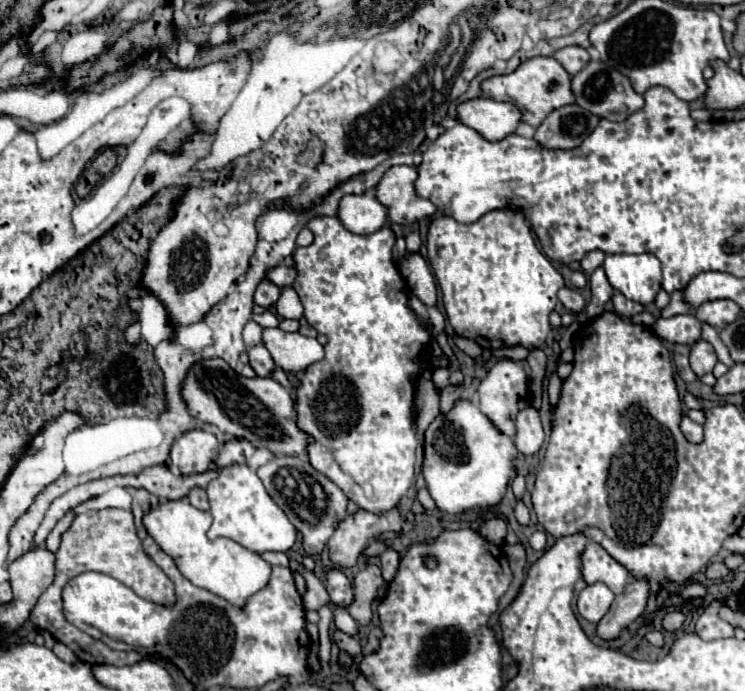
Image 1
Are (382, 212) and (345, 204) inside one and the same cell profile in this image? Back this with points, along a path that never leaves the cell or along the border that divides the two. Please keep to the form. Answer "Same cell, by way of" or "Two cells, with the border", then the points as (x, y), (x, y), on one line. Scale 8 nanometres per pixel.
Same cell, by way of (363, 203)

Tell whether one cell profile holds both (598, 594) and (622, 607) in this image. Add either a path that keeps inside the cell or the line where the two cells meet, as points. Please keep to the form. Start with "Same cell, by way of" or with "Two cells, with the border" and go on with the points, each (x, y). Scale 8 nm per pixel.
Two cells, with the border (598, 624), (604, 618), (604, 615), (610, 610), (613, 600), (615, 599), (615, 595)

